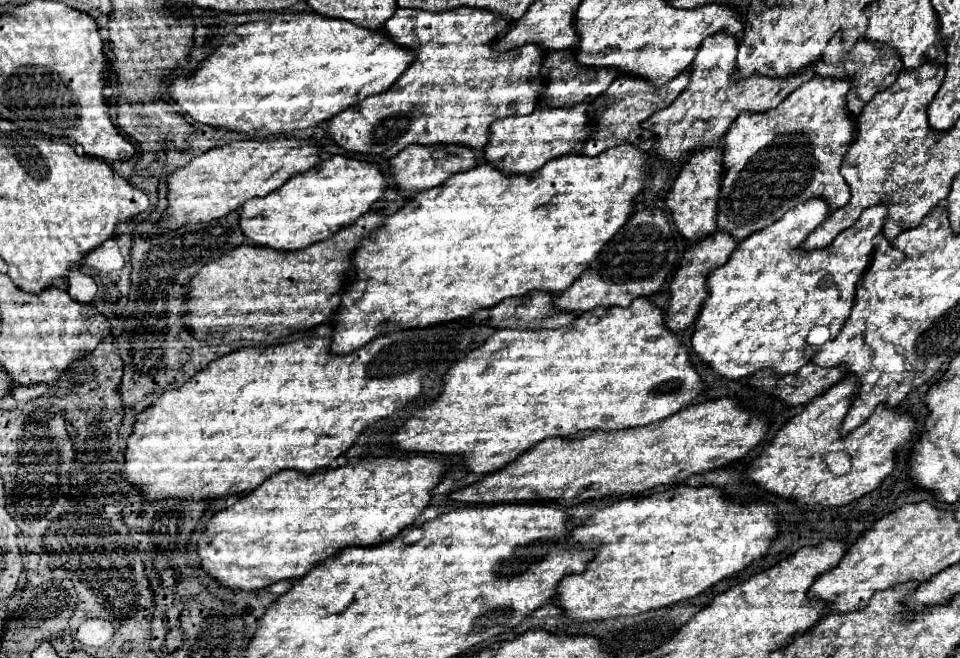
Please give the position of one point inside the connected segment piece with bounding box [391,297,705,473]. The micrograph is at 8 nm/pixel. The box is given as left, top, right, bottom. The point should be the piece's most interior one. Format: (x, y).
(621, 368)

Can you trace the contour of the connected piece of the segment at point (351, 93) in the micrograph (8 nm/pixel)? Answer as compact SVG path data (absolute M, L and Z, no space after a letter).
M283 13L271 21L253 21L253 23L245 23L245 25L239 25L235 27L227 37L225 41L217 47L217 51L213 55L209 55L201 65L199 69L195 71L195 75L191 79L183 79L183 77L177 77L171 85L171 97L183 107L185 113L189 113L197 123L205 123L205 125L213 125L213 127L223 127L223 129L231 129L231 131L243 131L251 137L267 137L267 135L281 135L281 133L291 133L295 129L307 129L307 127L313 127L321 121L327 121L331 117L335 117L337 113L345 111L345 107L369 97L369 95L377 95L377 93L383 93L387 91L403 73L405 69L413 63L415 59L415 51L409 49L409 47L403 47L403 45L397 45L383 29L365 29L365 27L359 27L355 25L353 21L347 21L347 19L329 19L329 17L323 17L319 13Z

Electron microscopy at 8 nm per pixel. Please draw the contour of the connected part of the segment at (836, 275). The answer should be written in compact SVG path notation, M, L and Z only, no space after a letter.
M815 197L793 207L785 217L765 227L763 231L757 231L743 239L737 247L739 251L733 253L723 267L709 273L709 297L701 305L695 323L695 333L691 339L693 351L701 357L703 363L713 367L715 373L727 379L741 379L767 367L777 375L785 375L799 371L803 365L813 362L819 347L835 339L837 331L841 331L841 327L849 319L851 307L855 303L855 287L867 267L871 267L875 255L875 235L881 233L887 211L889 203L877 203L865 209L857 223L839 233L829 247L807 251L801 249L803 241L831 213L829 203L823 197Z

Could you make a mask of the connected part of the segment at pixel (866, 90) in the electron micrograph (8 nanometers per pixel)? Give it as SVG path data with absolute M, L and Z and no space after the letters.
M839 33L833 35L833 39L827 43L823 55L817 59L815 73L821 77L851 77L853 79L853 91L847 95L847 107L853 115L859 115L859 111L871 101L871 97L885 87L893 85L897 75L901 71L901 57L893 47L885 47L883 43L863 39L853 45L851 51L843 51L843 37Z

